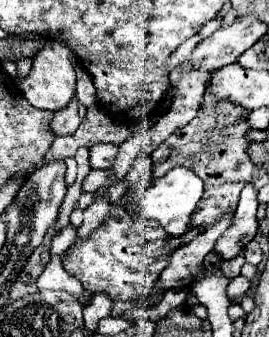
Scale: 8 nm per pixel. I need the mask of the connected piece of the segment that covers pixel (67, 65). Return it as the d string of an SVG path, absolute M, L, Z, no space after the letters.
M47 42L45 48L35 56L31 74L25 78L23 84L19 84L23 96L27 102L41 110L57 112L59 108L65 108L71 98L75 96L75 70L73 70L73 54L67 52L59 42Z

